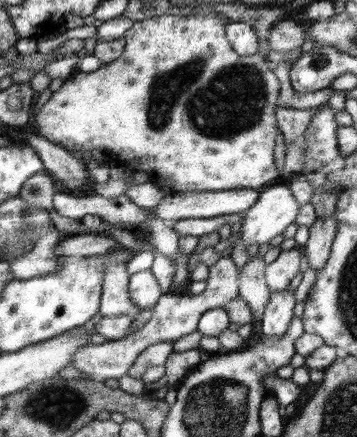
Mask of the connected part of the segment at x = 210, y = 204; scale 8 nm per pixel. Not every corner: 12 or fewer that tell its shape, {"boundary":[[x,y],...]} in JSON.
{"boundary":[[257,190],[167,194],[154,214],[180,219],[238,215]]}

